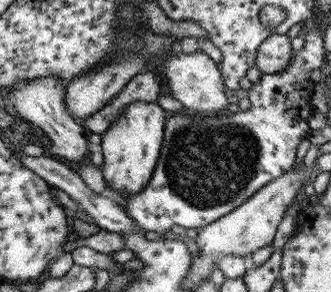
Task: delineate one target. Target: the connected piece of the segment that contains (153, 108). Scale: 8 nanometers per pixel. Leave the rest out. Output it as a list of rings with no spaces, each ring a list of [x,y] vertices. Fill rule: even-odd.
[[[132,102],[124,106],[120,118],[101,135],[98,150],[103,154],[100,172],[106,182],[106,194],[112,198],[115,192],[122,197],[133,195],[150,180],[162,146],[166,113],[157,102]]]

